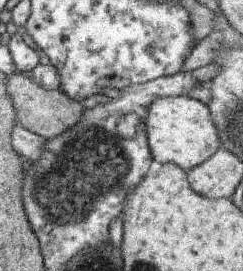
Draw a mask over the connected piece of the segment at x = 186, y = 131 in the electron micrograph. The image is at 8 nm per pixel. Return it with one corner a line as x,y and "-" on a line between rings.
188,96
157,98
148,107
144,126
153,161
173,163
186,172
211,158
220,148
219,132
206,104

